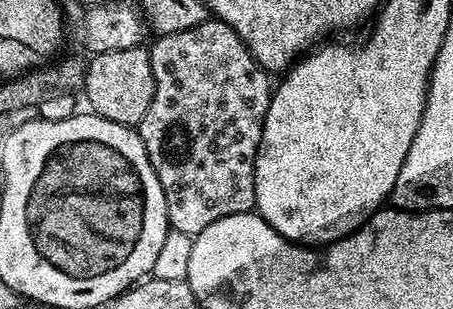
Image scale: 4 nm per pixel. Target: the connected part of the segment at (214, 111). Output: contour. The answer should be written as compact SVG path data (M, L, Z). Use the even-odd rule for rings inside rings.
M208 19L196 27L188 27L188 31L163 33L157 40L155 45L149 46L152 75L154 76L152 107L148 107L148 115L144 115L144 119L136 127L136 132L144 143L148 159L156 171L156 179L160 179L170 228L193 235L204 231L204 227L208 227L208 223L216 223L216 219L224 219L224 215L240 215L254 209L254 164L264 131L264 119L268 115L268 107L270 106L272 77L260 67L260 63L256 63L256 59L250 54L250 48L242 42L240 35L236 35L236 31L232 31L232 27L228 27L228 23L217 19Z

